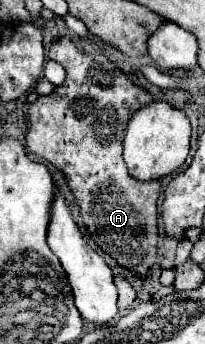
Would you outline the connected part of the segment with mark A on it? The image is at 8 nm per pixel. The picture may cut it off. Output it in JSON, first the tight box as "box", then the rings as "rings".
{"box":[26,38,160,278],"rings":[[[58,38],[48,50],[48,58],[56,60],[66,68],[66,80],[62,86],[54,88],[54,92],[50,92],[48,96],[40,96],[36,102],[30,104],[32,128],[26,134],[26,148],[64,172],[68,186],[80,206],[82,222],[92,240],[102,248],[102,252],[110,254],[118,266],[132,270],[138,278],[148,278],[158,254],[156,200],[160,192],[160,182],[142,182],[128,174],[122,158],[122,140],[132,114],[142,106],[150,104],[152,96],[146,90],[134,86],[126,78],[126,74],[116,70],[114,64],[102,54],[80,52],[70,38]]]}

